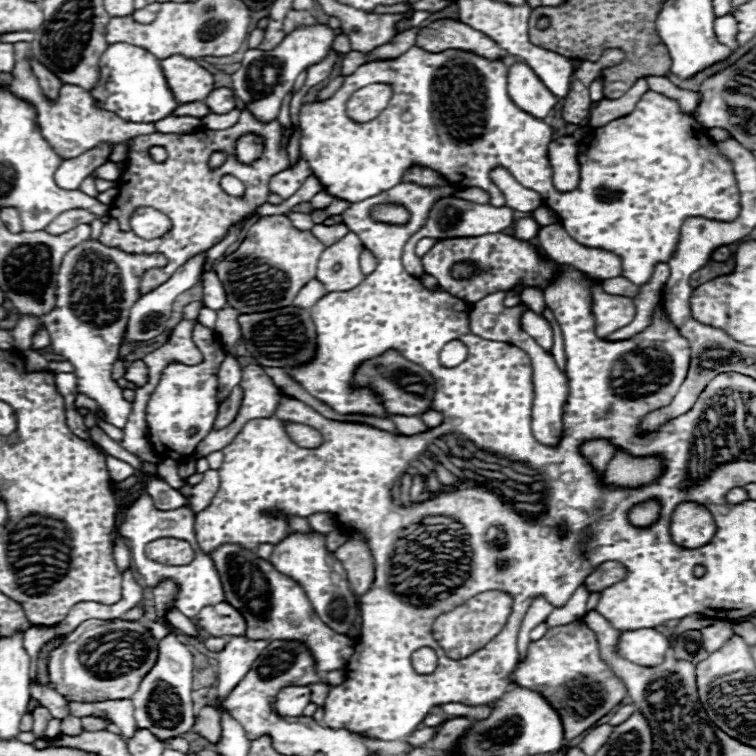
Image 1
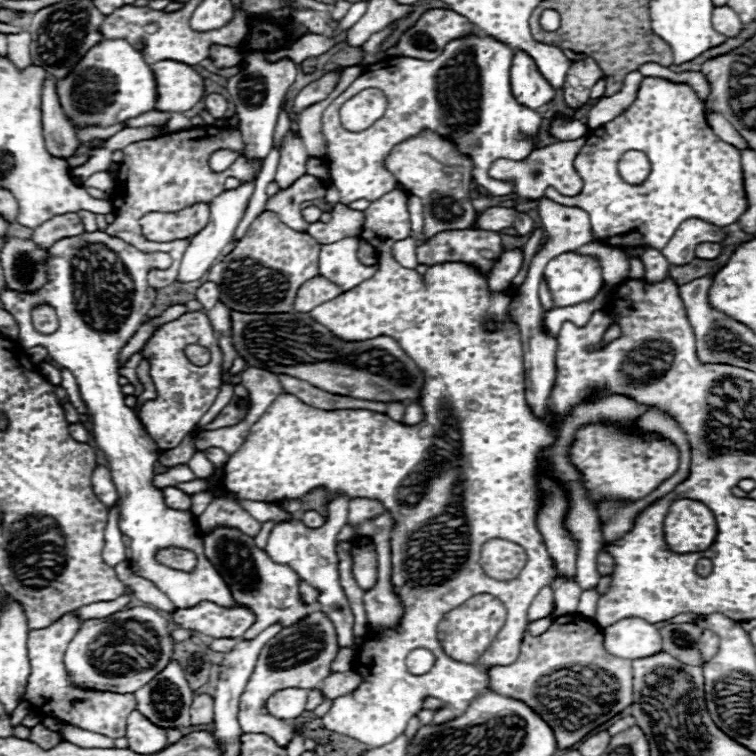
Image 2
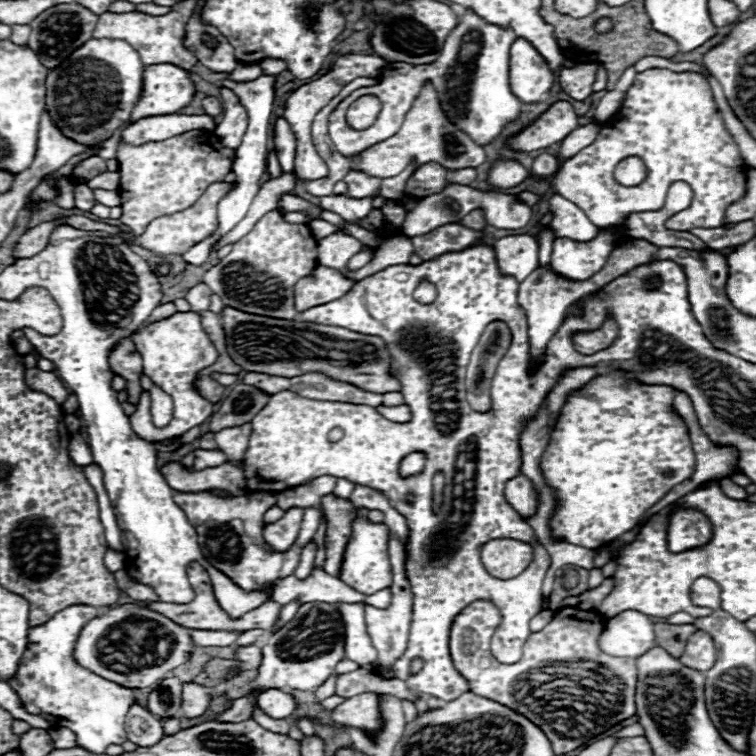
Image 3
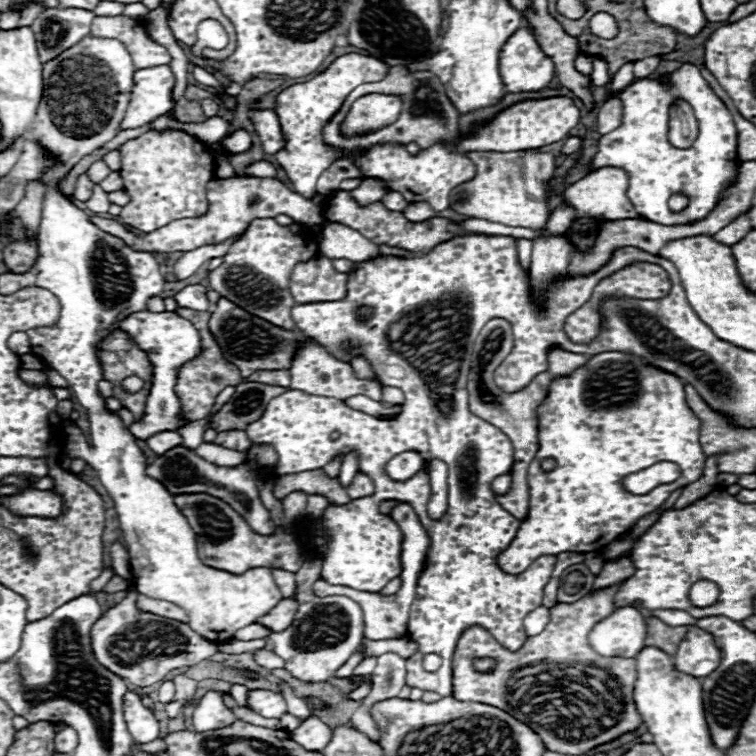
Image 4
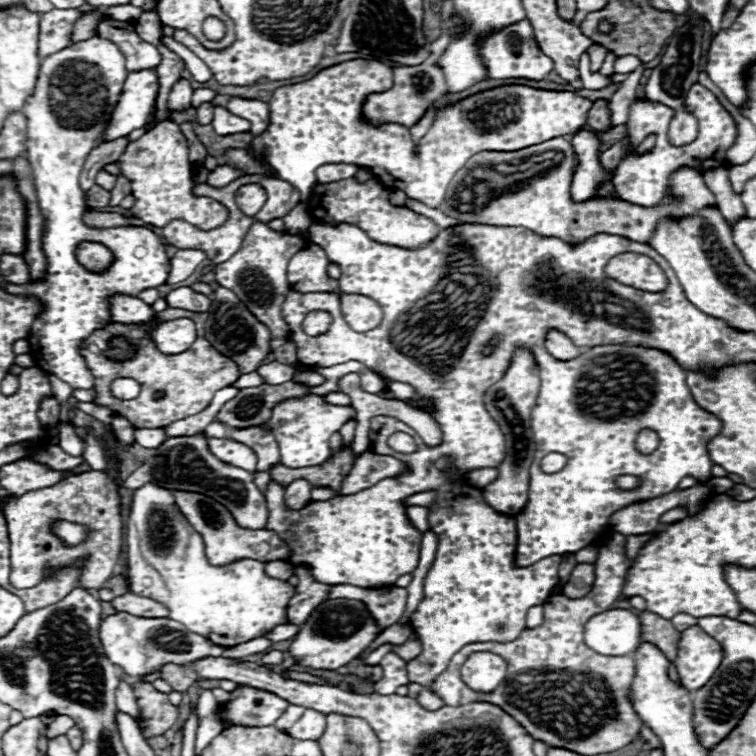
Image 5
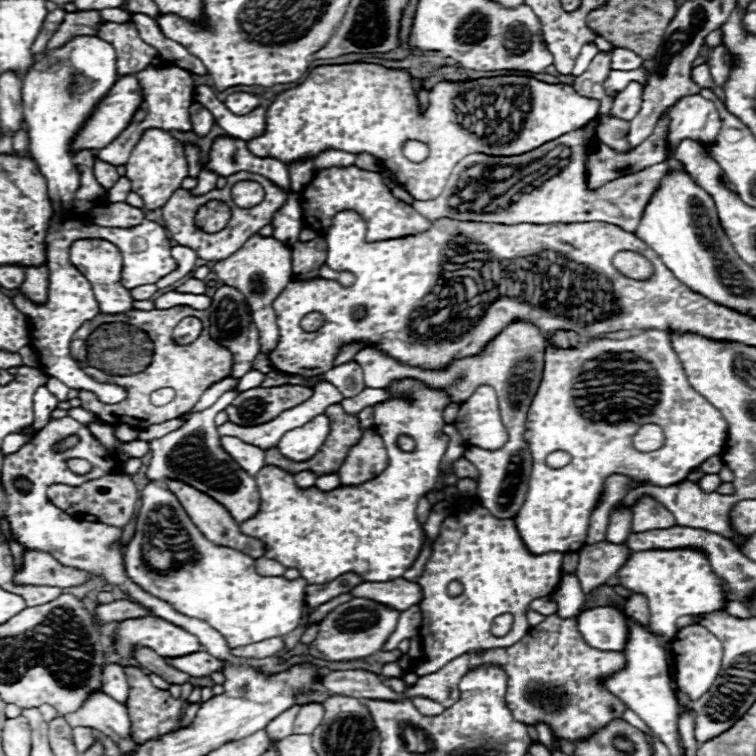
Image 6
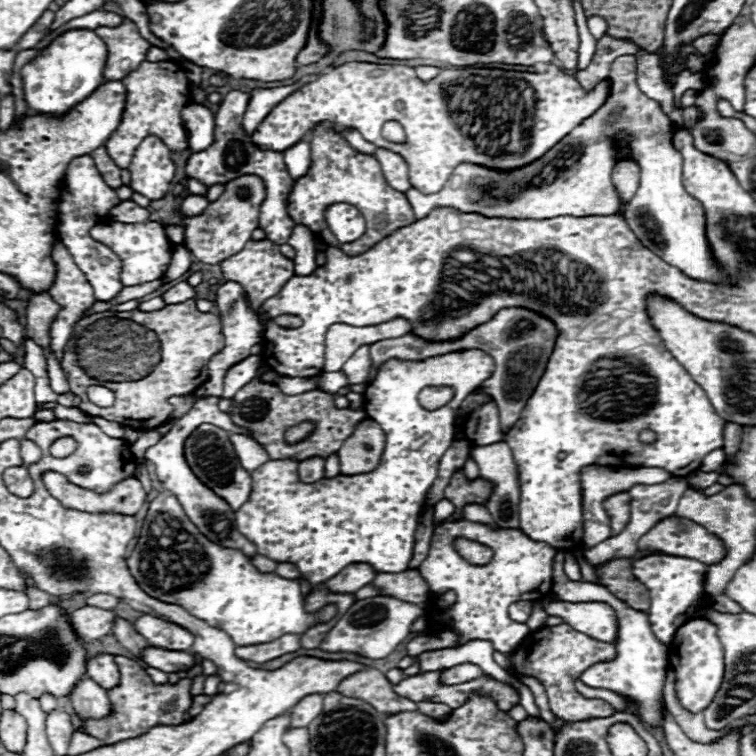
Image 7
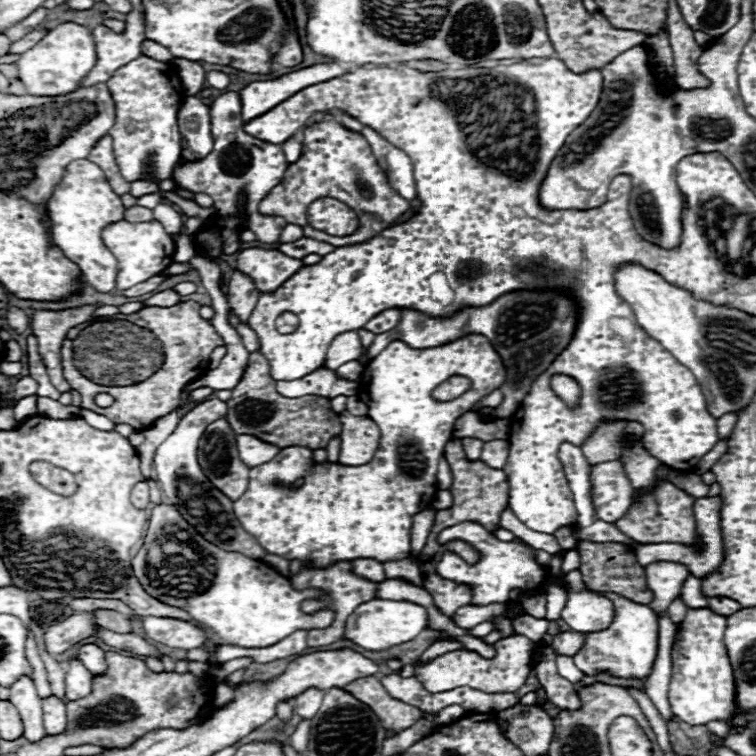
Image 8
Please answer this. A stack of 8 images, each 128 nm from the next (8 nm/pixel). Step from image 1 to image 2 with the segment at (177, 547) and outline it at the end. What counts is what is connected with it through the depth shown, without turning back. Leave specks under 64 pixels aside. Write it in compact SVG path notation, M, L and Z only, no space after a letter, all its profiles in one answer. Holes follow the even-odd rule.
M162 548L162 552L156 552L156 560L160 564L166 564L170 568L180 568L186 572L196 566L194 552L184 550L184 548Z

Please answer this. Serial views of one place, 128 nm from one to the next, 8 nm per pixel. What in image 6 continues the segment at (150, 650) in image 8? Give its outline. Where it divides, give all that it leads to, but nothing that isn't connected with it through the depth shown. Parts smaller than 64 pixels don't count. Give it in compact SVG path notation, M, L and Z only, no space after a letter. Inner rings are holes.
M196 652L194 656L180 656L180 658L166 658L166 662L172 664L174 668L178 668L180 672L186 672L196 678L210 676L214 672L224 670L224 662L210 656L208 652Z

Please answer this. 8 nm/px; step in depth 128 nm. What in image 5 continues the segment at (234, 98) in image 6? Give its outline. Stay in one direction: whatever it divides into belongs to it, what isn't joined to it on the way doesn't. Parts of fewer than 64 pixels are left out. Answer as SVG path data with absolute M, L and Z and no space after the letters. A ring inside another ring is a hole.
M232 98L228 102L228 110L232 114L242 114L242 112L268 112L268 104L260 100L244 100L244 98Z

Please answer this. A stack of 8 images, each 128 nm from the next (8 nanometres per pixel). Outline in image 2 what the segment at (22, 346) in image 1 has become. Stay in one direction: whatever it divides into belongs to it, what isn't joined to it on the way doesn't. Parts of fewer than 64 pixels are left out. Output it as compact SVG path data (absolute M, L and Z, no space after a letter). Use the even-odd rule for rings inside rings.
M96 232L96 234L88 234L88 236L72 236L72 238L62 238L58 240L54 246L50 246L50 260L48 260L48 284L36 292L36 294L18 294L12 290L4 290L2 292L2 302L4 302L4 310L10 312L18 324L18 342L24 348L32 348L32 346L46 346L48 348L48 356L52 360L56 360L60 366L68 368L74 378L78 380L78 388L80 388L80 396L84 400L84 404L90 410L90 422L92 422L92 436L96 440L98 450L104 454L106 458L106 466L112 472L114 484L118 488L118 504L120 504L120 532L124 536L130 538L130 568L136 576L142 576L146 580L150 580L160 592L164 592L178 608L192 608L202 600L210 600L218 606L238 606L230 594L230 588L226 586L226 582L222 580L222 576L218 574L218 570L210 564L210 560L204 556L204 542L200 538L198 532L198 524L196 518L190 512L182 512L182 510L172 510L167 507L164 502L162 490L152 486L152 476L154 476L154 464L158 461L162 450L156 446L154 440L150 440L150 436L146 436L146 430L142 428L142 422L138 420L138 416L134 414L132 408L128 408L124 404L124 394L122 394L122 386L118 384L118 354L120 350L126 346L126 342L136 334L136 330L140 328L140 324L144 322L148 310L154 306L154 298L156 298L156 290L152 290L148 286L148 270L150 268L168 268L172 264L170 256L166 256L164 252L154 252L154 254L144 254L140 250L136 250L130 244L124 244L118 238L106 236L104 232ZM38 304L50 304L58 316L58 330L52 334L40 334L34 330L32 320L30 320L30 306L38 306ZM160 546L180 546L180 548L188 548L198 556L198 564L194 568L194 574L182 572L182 570L172 570L164 564L158 564L154 560L154 550L158 550Z

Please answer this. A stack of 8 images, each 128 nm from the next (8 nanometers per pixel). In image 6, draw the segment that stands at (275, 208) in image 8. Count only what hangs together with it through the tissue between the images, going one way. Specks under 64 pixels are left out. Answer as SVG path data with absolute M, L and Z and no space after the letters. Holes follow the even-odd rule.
M356 166L316 172L314 178L308 182L308 186L300 192L300 204L304 212L304 224L312 230L326 230L330 226L330 220L338 212L352 210L360 214L368 224L368 234L366 234L368 242L416 236L432 226L432 222L420 216L412 206L396 200L380 174L366 172Z

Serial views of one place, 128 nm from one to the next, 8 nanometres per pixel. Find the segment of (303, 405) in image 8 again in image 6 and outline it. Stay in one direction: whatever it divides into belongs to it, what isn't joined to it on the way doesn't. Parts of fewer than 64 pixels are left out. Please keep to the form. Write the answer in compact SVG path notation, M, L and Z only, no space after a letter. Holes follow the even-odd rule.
M274 386L252 388L234 398L226 408L228 420L238 426L258 426L274 420L284 410L290 410L312 396L312 388L306 386ZM334 404L326 410L326 416L330 418L332 432L326 438L324 446L320 448L318 456L314 456L308 462L290 462L280 453L278 447L271 448L265 453L266 464L278 466L290 474L298 474L304 470L314 472L316 476L322 474L336 474L346 460L350 448L360 442L362 432L358 428L358 416L348 416L340 404Z

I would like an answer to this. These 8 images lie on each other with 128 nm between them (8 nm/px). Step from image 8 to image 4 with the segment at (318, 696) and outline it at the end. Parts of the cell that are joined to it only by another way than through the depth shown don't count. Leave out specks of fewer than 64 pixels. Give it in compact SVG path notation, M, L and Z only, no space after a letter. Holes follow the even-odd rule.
M310 716L306 722L302 722L294 732L290 732L292 740L302 744L306 750L320 752L326 748L326 744L332 738L330 728L316 716Z

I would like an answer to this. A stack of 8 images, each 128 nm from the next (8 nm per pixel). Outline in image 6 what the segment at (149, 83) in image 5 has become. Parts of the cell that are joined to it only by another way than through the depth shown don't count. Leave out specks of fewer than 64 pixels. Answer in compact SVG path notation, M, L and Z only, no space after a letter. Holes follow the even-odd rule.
M122 76L118 80L118 84L114 84L114 88L108 92L108 96L102 100L102 104L98 104L98 112L92 114L92 118L84 124L84 128L78 132L76 140L74 140L74 150L100 150L104 146L108 146L120 132L124 132L128 128L128 124L132 122L134 114L138 112L140 104L142 104L144 92L142 86L138 82L136 76Z

